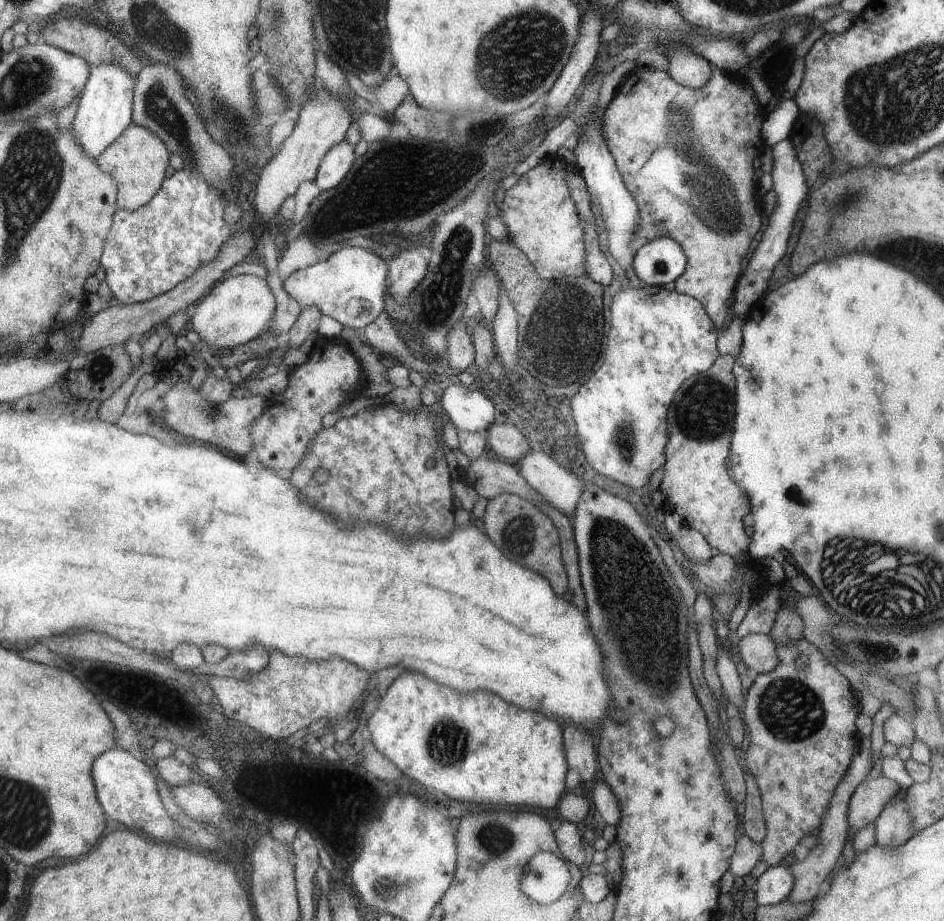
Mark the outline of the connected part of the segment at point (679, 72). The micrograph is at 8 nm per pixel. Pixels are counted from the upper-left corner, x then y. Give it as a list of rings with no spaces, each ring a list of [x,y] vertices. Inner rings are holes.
[[[675,46],[670,51],[670,66],[667,73],[677,83],[691,89],[700,88],[711,77],[711,62],[691,51],[688,47]]]

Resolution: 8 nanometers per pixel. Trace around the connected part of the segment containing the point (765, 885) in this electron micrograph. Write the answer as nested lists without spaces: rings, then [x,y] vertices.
[[[771,865],[764,874],[757,878],[758,889],[755,900],[760,905],[772,905],[786,900],[794,889],[795,878],[789,866]]]

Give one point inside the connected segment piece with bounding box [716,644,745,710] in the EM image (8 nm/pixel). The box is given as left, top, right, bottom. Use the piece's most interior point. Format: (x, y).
(728, 674)

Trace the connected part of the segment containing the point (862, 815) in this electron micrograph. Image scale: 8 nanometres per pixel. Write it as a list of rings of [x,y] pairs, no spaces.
[[[884,775],[876,779],[864,780],[854,791],[849,800],[847,821],[856,833],[861,828],[874,823],[882,812],[883,806],[898,792],[900,785]]]

